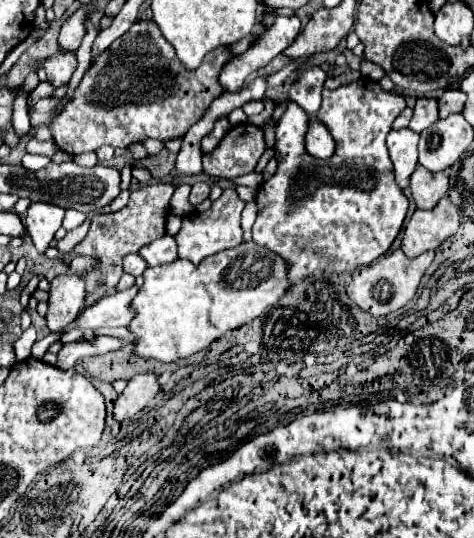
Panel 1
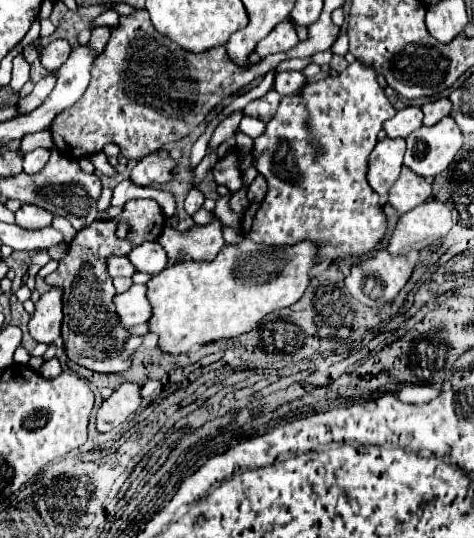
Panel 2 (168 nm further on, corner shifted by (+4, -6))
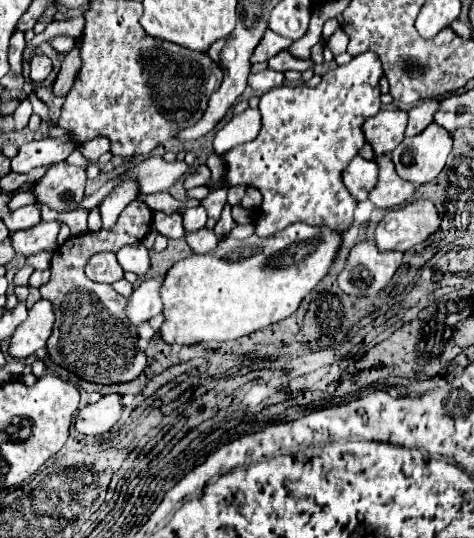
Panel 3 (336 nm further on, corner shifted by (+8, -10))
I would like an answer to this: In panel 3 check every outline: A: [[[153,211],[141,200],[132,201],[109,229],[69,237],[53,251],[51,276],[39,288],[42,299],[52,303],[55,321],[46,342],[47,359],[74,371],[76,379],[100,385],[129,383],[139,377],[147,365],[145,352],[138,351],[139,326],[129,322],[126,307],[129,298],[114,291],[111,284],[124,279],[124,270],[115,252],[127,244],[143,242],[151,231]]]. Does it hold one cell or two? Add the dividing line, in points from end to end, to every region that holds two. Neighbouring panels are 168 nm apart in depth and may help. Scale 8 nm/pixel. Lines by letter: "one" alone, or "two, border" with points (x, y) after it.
A: two, border (114, 252), (96, 252), (85, 263), (83, 269), (84, 273), (91, 280), (110, 284)

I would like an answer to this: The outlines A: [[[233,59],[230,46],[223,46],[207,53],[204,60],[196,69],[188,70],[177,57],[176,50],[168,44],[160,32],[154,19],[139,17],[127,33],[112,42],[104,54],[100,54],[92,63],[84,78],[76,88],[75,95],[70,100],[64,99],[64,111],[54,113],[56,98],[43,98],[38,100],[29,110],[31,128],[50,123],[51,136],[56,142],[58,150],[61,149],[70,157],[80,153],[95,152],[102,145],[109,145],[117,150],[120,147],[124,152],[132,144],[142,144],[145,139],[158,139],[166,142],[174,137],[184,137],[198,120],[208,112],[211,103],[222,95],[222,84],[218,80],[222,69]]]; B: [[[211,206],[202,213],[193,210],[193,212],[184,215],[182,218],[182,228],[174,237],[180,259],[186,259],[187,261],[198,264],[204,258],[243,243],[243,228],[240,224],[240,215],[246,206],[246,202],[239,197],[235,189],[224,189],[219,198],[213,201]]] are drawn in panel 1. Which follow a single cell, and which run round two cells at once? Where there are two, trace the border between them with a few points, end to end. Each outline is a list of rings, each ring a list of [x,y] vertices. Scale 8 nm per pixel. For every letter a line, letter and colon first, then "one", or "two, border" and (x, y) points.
A: one
B: one

